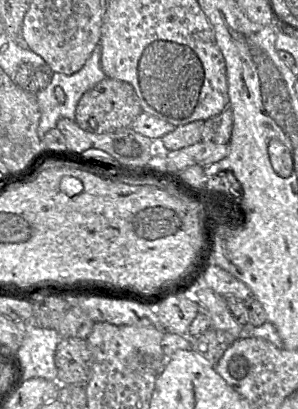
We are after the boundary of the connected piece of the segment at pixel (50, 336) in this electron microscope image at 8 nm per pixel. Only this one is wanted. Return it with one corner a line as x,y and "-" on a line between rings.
20,323
24,330
24,339
17,354
22,372
22,381
30,378
44,378
57,381
55,364
56,347
61,336
55,328
39,328
34,324

